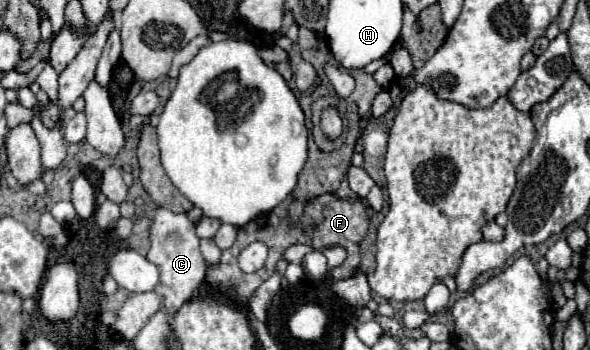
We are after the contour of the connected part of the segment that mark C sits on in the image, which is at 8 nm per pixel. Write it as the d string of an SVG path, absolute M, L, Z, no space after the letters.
M158 207L150 227L150 251L148 261L152 261L160 269L160 283L154 289L158 295L164 297L164 307L170 313L180 309L192 295L192 291L204 281L206 277L206 261L200 253L200 237L196 235L196 223L192 223L184 213L172 213L168 209Z

